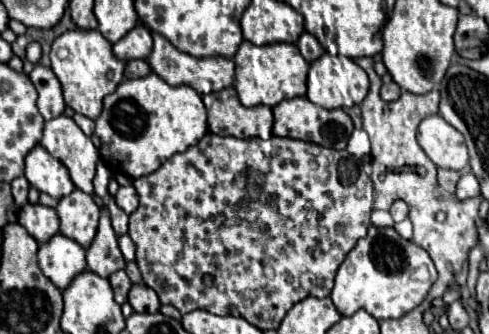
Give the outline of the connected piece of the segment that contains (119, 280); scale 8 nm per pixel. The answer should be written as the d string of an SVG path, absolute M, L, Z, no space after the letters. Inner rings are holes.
M119 270L119 272L115 272L115 274L109 276L109 282L111 282L111 286L113 286L115 300L117 300L119 304L127 302L127 292L129 292L129 288L131 288L131 282L129 282L127 274L125 274L123 270Z

